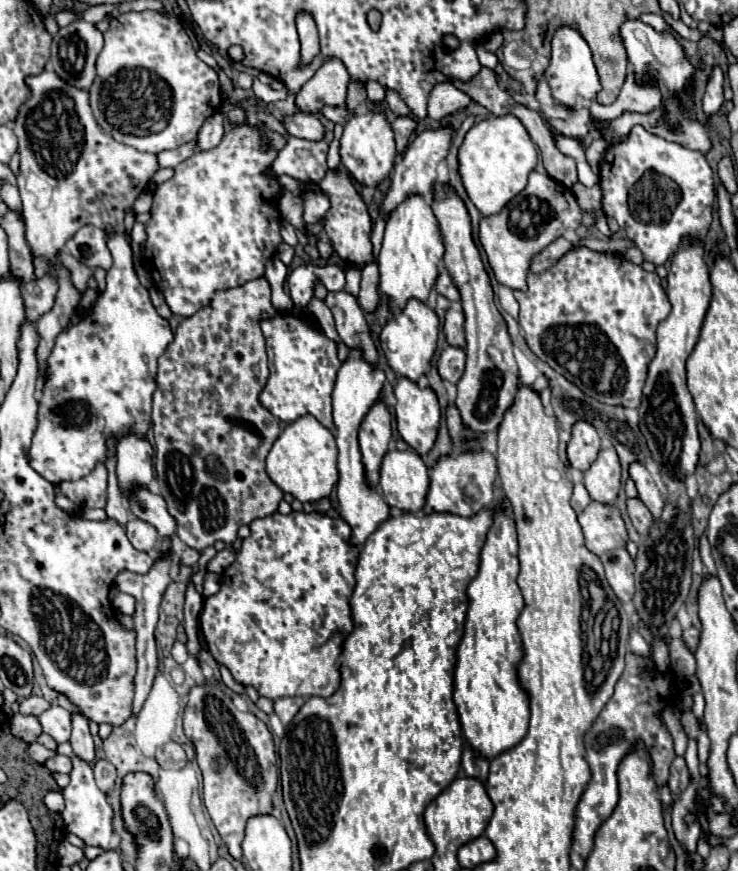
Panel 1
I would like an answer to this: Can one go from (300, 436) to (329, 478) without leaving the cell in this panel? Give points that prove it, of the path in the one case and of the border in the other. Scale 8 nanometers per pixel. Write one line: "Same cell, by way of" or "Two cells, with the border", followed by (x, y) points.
Same cell, by way of (299, 436), (298, 458), (314, 463)

